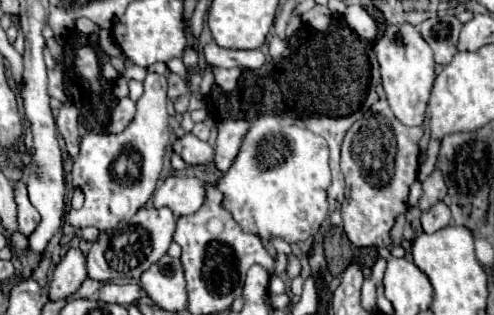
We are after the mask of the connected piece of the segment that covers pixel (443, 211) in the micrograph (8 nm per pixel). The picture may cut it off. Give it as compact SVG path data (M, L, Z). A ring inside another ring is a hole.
M438 201L426 213L422 213L422 227L426 233L436 233L438 229L450 225L450 221L452 221L452 213L444 201Z

